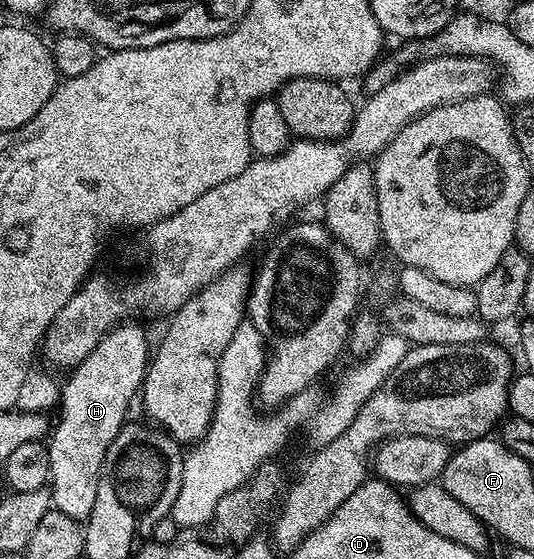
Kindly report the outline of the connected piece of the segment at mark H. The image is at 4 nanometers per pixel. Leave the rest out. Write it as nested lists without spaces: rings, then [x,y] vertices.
[[[113,326],[90,354],[71,368],[69,375],[72,376],[66,381],[63,380],[58,402],[60,416],[51,424],[46,446],[50,457],[50,477],[48,478],[50,503],[55,510],[66,513],[66,517],[84,521],[87,520],[90,509],[94,509],[94,497],[98,497],[98,481],[104,458],[114,437],[129,418],[128,406],[131,405],[132,398],[135,395],[137,398],[141,390],[149,358],[150,343],[148,347],[148,339],[144,336],[142,328]]]

